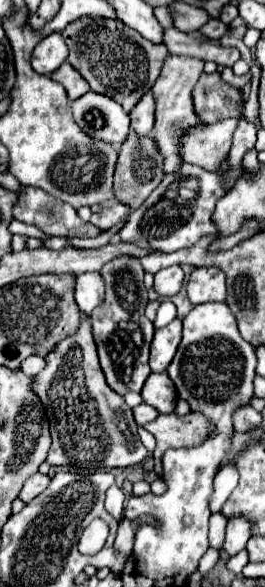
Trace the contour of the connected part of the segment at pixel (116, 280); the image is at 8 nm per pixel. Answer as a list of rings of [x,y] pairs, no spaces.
[[[117,257],[109,261],[101,269],[101,277],[105,279],[105,299],[99,309],[91,313],[91,327],[93,339],[99,353],[99,363],[105,373],[107,385],[125,395],[127,391],[141,391],[145,379],[149,377],[149,345],[153,339],[153,323],[145,317],[145,307],[149,303],[147,289],[143,285],[143,267],[139,265],[137,257]]]

